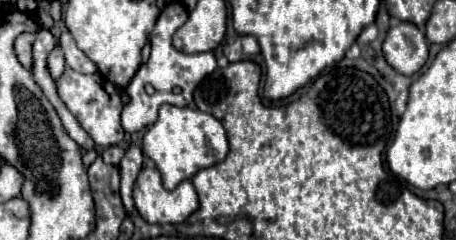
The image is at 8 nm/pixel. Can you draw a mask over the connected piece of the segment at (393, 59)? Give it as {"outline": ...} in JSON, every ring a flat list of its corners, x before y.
{"outline":[[400,23,388,31,382,51,398,73,414,75,428,59,428,39,414,23]]}

